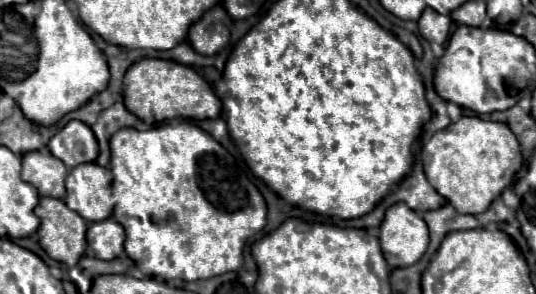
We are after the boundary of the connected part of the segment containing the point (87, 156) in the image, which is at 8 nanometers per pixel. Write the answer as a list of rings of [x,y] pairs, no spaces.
[[[69,121],[49,141],[49,151],[61,159],[67,167],[95,161],[99,147],[93,131],[83,121]]]

